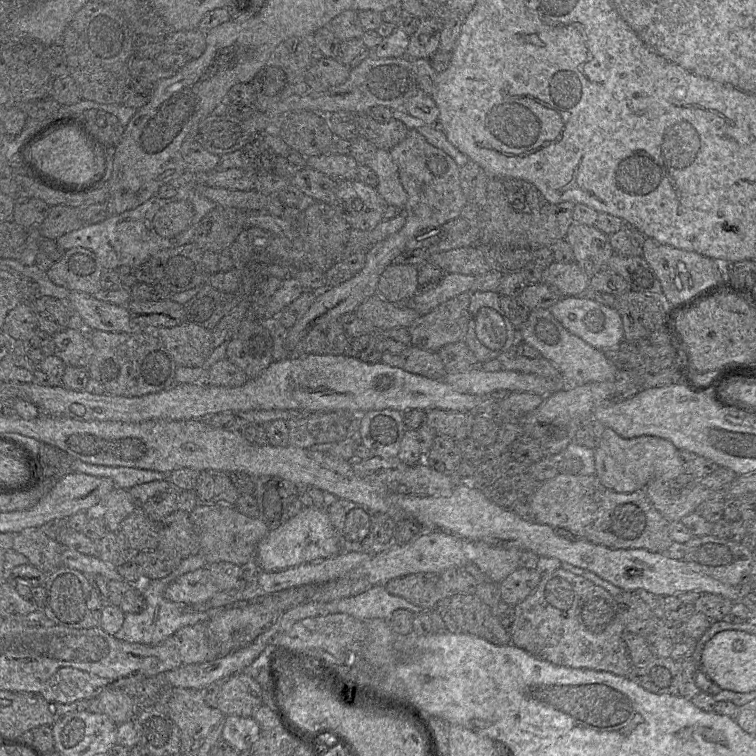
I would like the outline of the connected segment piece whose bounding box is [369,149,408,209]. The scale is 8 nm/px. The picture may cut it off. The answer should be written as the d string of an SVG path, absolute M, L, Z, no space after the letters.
M377 149L369 163L369 167L377 175L378 184L376 189L379 195L388 205L403 209L408 197L400 182L398 168L390 152L384 149Z

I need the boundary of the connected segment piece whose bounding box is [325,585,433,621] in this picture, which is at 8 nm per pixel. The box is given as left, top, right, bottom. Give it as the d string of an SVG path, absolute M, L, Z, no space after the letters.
M373 585L367 591L347 598L325 603L325 613L346 613L357 619L387 619L395 610L406 609L412 613L429 612L433 608L422 608L404 598L390 594L384 585Z

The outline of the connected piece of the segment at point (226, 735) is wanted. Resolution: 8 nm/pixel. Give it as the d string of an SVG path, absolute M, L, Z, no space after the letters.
M226 715L222 739L239 752L249 751L261 730L261 726L253 717Z

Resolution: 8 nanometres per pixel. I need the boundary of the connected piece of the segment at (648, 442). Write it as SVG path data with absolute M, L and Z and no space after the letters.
M605 428L594 451L595 475L605 487L618 493L645 490L652 480L673 481L683 473L680 451L672 442L660 437L623 438L611 428Z

